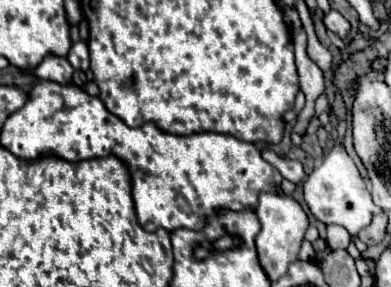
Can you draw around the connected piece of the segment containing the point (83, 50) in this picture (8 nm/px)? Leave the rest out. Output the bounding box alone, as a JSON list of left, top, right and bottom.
[65,41,89,71]

